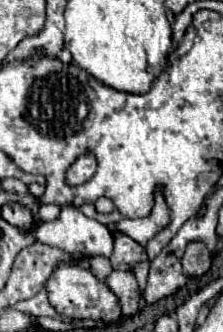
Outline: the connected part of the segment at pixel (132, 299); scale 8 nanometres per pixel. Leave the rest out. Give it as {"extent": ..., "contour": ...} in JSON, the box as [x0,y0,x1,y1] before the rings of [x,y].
{"extent":[104,270,140,316],"contour":[[[112,270],[112,274],[104,280],[104,284],[110,288],[110,292],[116,294],[124,316],[134,314],[138,310],[136,306],[140,304],[140,288],[138,288],[138,282],[132,272]]]}

